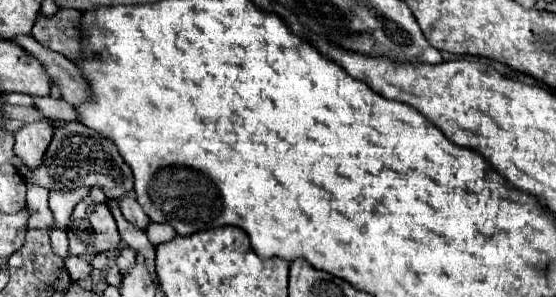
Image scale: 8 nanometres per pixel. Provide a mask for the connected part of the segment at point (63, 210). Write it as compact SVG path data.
M80 187L76 190L69 190L69 192L51 192L49 194L49 208L51 208L55 220L61 224L61 228L67 228L67 220L69 220L73 206L81 200L81 196L87 196L90 190L88 187Z

